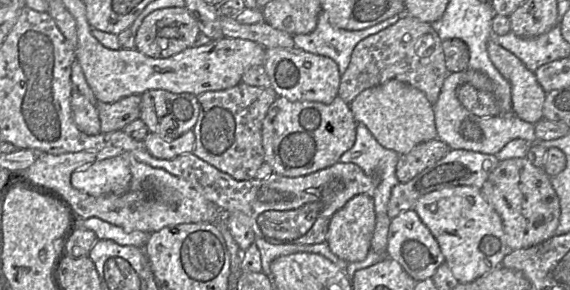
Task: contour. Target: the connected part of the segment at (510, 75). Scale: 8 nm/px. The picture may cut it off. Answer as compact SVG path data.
M492 39L487 50L495 68L511 85L513 113L532 124L542 119L546 92L535 74L517 56Z

